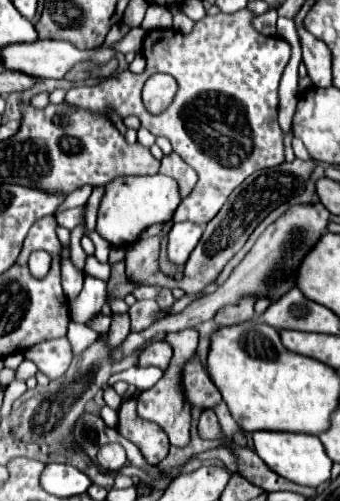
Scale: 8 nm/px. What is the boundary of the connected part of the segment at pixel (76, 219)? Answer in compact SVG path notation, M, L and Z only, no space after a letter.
M75 207L75 209L67 209L67 211L59 211L57 213L57 223L65 229L75 229L75 227L83 227L83 231L87 233L87 225L85 225L85 211L83 207Z

